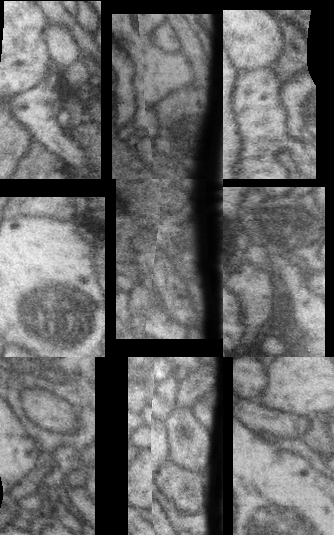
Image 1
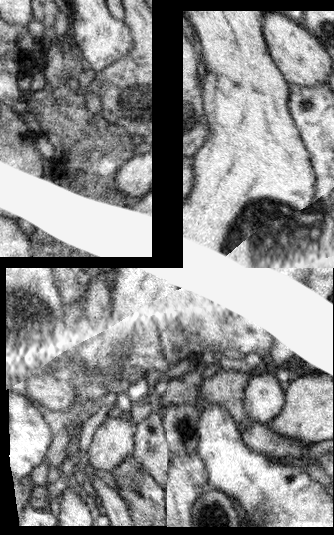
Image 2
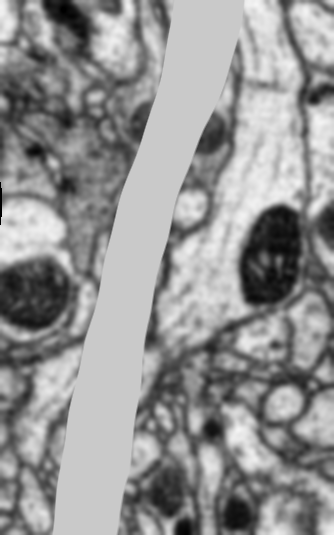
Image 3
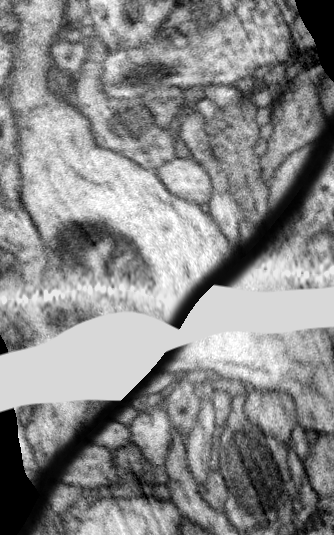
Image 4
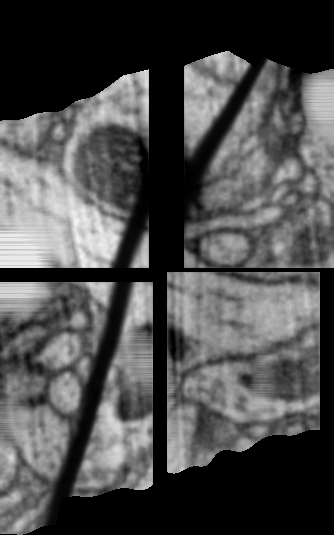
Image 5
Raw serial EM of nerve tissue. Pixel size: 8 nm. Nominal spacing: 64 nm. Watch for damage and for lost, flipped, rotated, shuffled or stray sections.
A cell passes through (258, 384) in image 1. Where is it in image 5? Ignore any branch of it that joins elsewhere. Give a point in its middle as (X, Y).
(64, 393)

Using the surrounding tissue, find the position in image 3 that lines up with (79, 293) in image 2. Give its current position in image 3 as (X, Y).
(88, 265)

